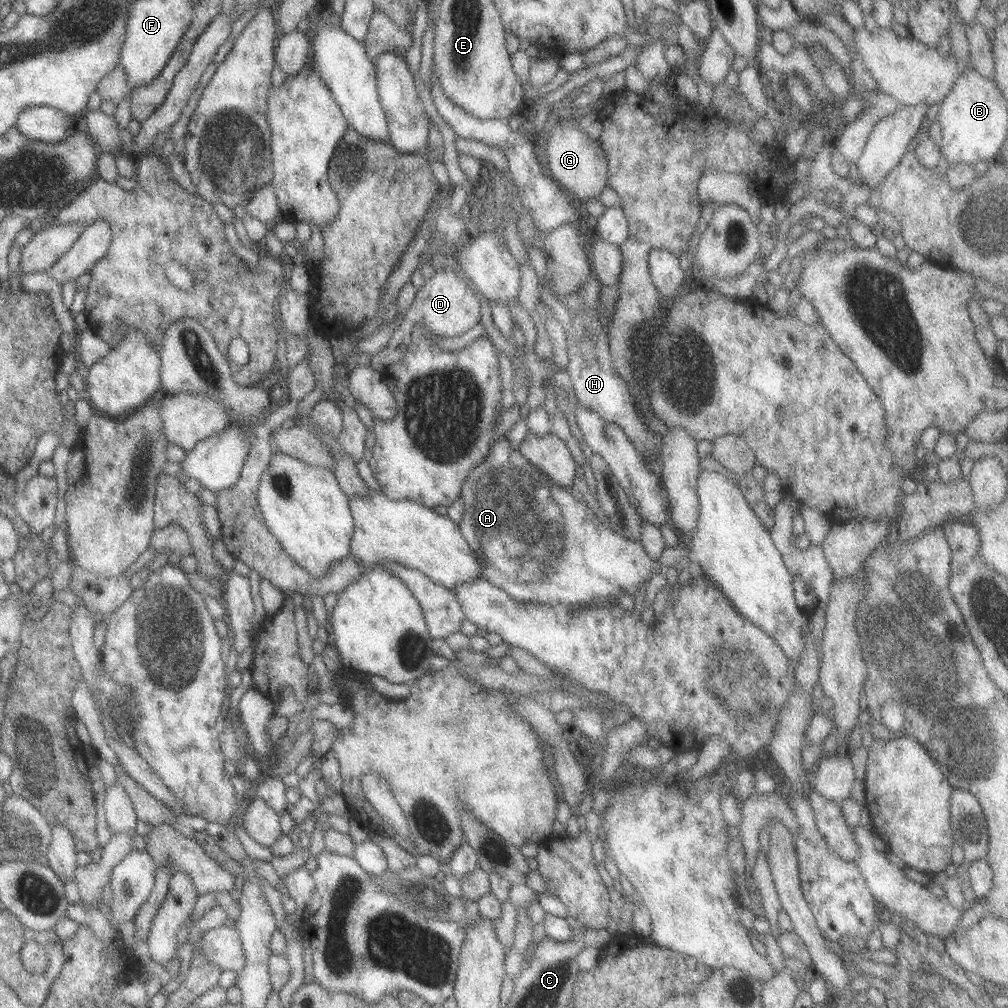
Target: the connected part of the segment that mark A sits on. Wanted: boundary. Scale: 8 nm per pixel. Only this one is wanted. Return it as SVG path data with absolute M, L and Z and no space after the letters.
M505 438L495 441L489 446L489 452L479 464L475 465L469 475L461 485L459 497L463 499L464 511L461 517L461 522L458 522L458 530L466 546L471 550L471 554L477 558L481 569L480 578L486 580L489 584L495 585L495 588L500 588L506 592L513 600L520 603L539 603L547 606L565 605L570 609L585 608L596 606L600 604L613 603L619 594L622 592L631 594L637 591L637 586L642 583L645 584L646 579L653 574L653 566L655 561L645 554L643 547L639 545L638 541L631 541L624 537L618 536L612 532L611 528L606 527L600 523L593 511L587 507L585 502L577 501L567 488L559 488L545 476L541 475L537 469L531 467L525 459L519 454L517 450L513 450Z

